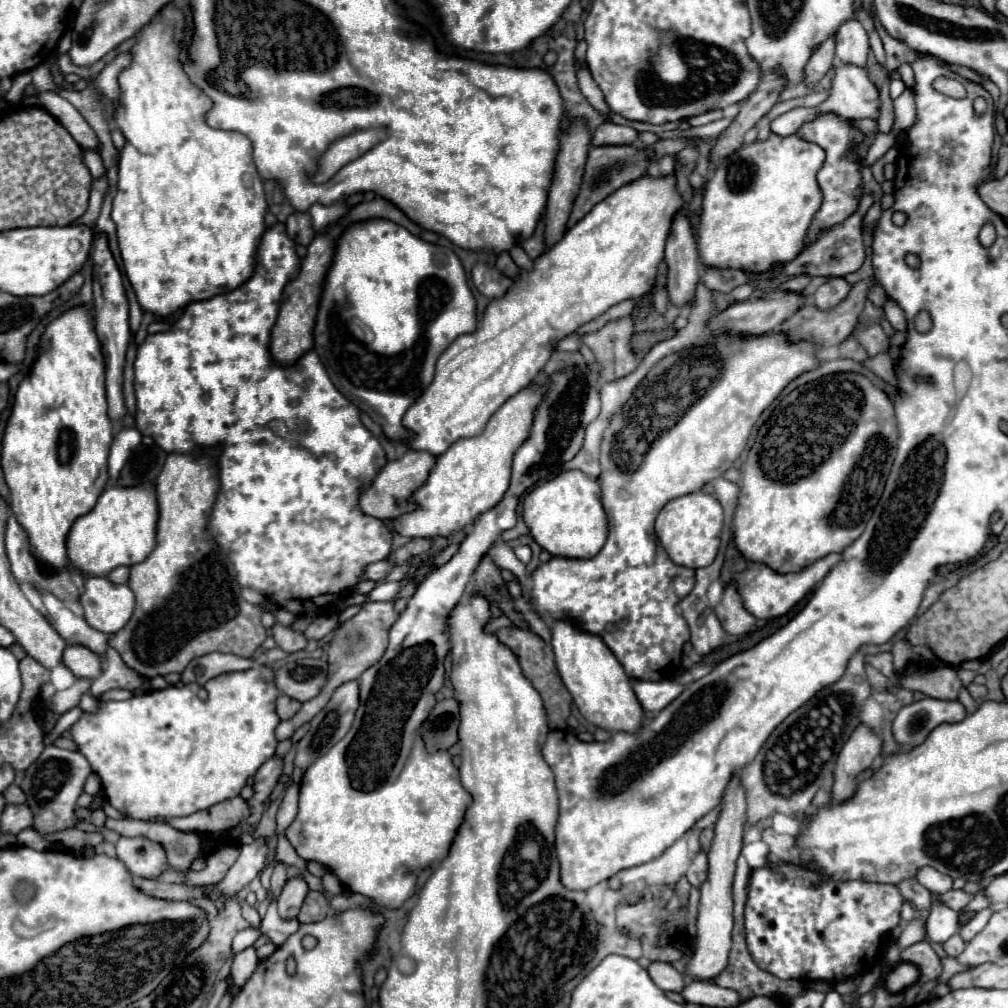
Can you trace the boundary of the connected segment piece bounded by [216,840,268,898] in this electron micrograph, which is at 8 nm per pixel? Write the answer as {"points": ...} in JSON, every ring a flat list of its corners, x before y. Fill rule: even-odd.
{"points":[[254,840,254,844,242,846,238,860,232,864,224,880,216,884,216,890,226,898,240,894,264,868,266,850,266,840]]}

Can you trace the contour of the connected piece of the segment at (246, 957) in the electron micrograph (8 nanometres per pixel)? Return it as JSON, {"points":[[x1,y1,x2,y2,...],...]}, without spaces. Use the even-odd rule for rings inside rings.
{"points":[[250,946,242,952,238,952,234,956,234,964,232,964,232,980,236,986,244,986,246,980,252,976,252,972,258,966,258,956,256,956,256,948]]}

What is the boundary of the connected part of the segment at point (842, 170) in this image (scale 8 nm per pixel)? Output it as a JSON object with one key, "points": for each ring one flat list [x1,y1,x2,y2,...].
{"points":[[826,112,826,114,818,114,814,120,802,124,798,128,796,136,806,140,806,142,822,146,822,150,826,152,826,160,824,160,822,168,818,170,818,176,816,176,818,186,820,186,820,190,824,194,822,206,814,214,814,220,812,220,812,224,808,228,806,238,804,238,806,246,810,246,812,242,818,240,818,236,822,232,826,232,828,228,834,228,836,224,844,222,848,216,852,216,858,210,864,182,862,182,862,164,858,162,858,154,854,152,854,148,864,144,866,134,860,128,856,128,852,124,852,120,842,120,834,112]]}

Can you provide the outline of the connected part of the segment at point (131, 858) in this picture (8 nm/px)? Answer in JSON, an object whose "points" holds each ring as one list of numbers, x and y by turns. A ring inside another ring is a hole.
{"points":[[120,838,116,842,118,860,126,864,126,868,140,878,156,878,168,866,166,852,160,844,148,838]]}

